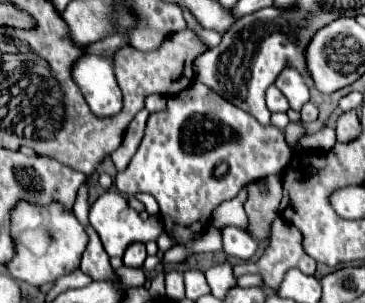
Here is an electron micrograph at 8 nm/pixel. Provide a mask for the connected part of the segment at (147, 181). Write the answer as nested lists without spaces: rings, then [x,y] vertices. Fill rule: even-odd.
[[[195,81],[195,83],[193,83],[193,85],[191,85],[191,87],[187,87],[187,89],[183,89],[183,91],[181,91],[181,93],[177,93],[177,95],[171,95],[171,97],[167,97],[167,105],[165,105],[165,109],[163,109],[163,111],[157,111],[157,113],[151,113],[151,115],[149,115],[149,121],[147,121],[147,127],[145,127],[145,137],[143,137],[143,141],[141,141],[141,145],[139,145],[139,149],[137,149],[137,153],[135,153],[135,157],[133,157],[133,159],[131,159],[131,161],[129,161],[129,165],[127,165],[127,169],[125,169],[125,171],[119,171],[119,173],[117,173],[117,177],[115,177],[115,185],[117,185],[117,189],[119,189],[119,191],[121,191],[121,193],[125,193],[125,195],[135,195],[135,193],[139,193],[139,191],[143,191],[143,193],[151,193],[151,195],[153,195],[153,197],[155,197],[155,199],[157,199],[157,203],[159,203],[159,207],[161,207],[161,219],[163,219],[163,223],[165,223],[165,231],[167,231],[167,233],[169,233],[169,235],[173,235],[173,237],[175,237],[175,239],[177,239],[177,243],[179,243],[179,245],[183,245],[183,243],[187,243],[187,241],[191,241],[191,239],[193,239],[193,233],[197,233],[197,231],[201,231],[201,229],[205,229],[205,227],[207,227],[207,221],[209,221],[209,219],[211,219],[211,213],[213,213],[213,209],[215,209],[215,207],[217,207],[217,205],[221,205],[221,203],[223,203],[223,201],[229,201],[229,199],[233,199],[233,197],[235,197],[235,195],[237,195],[237,193],[239,193],[239,191],[241,191],[241,187],[245,187],[245,185],[247,185],[247,183],[253,183],[253,181],[259,181],[259,179],[263,179],[263,177],[267,177],[267,175],[273,175],[273,173],[275,173],[275,175],[279,175],[279,173],[281,173],[281,171],[283,171],[283,169],[285,169],[285,167],[287,167],[287,163],[289,163],[289,159],[291,159],[291,147],[289,147],[289,145],[287,145],[287,143],[285,143],[285,137],[283,137],[283,131],[281,131],[281,129],[277,129],[277,127],[273,127],[273,125],[261,125],[261,123],[257,123],[257,121],[255,121],[255,119],[253,119],[253,117],[251,117],[251,115],[249,115],[249,113],[245,113],[245,111],[243,111],[243,109],[239,109],[239,107],[233,107],[233,103],[229,103],[229,101],[225,101],[225,99],[223,99],[223,97],[221,97],[221,95],[217,95],[217,93],[213,93],[213,89],[209,89],[209,87],[207,87],[207,85],[203,85],[203,83],[199,83],[199,81]],[[217,125],[219,125],[219,135],[221,135],[221,137],[223,137],[223,147],[221,147],[221,151],[217,151],[217,153],[215,153],[215,151],[213,151],[213,145],[211,145],[211,143],[205,143],[205,141],[203,141],[203,137],[207,137],[207,135],[209,135],[209,133],[213,133],[213,131],[217,131]],[[219,161],[223,161],[223,173],[215,173],[215,167],[217,167],[217,163],[219,163]]]

